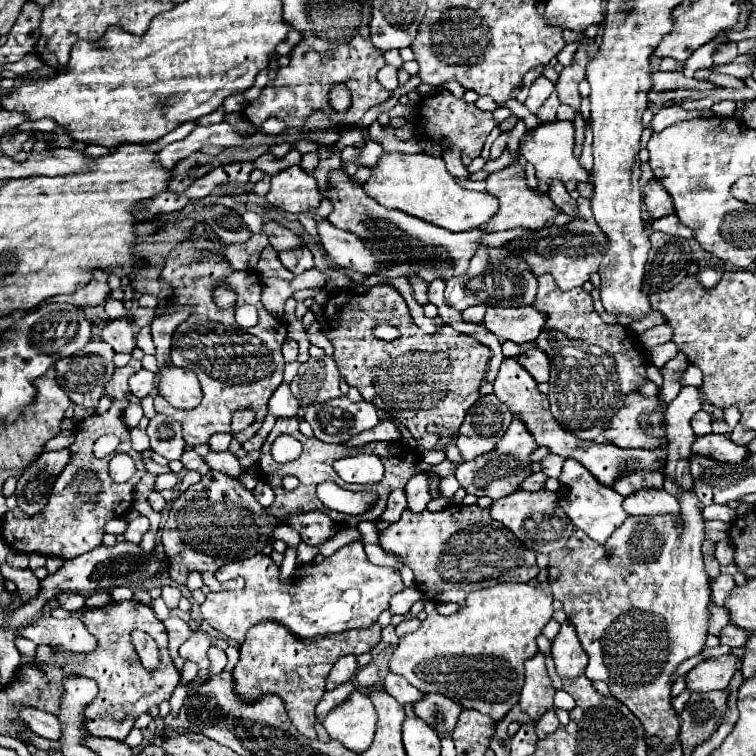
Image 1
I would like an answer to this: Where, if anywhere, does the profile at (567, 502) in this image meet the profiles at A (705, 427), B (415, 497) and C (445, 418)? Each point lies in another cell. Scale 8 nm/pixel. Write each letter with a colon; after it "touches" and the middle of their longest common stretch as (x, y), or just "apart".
A: apart
B: apart
C: apart

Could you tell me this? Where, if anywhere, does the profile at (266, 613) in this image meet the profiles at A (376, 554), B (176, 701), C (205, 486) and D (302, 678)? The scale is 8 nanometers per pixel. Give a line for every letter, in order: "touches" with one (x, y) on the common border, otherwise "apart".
A: touches (369, 560)
B: apart
C: touches (237, 560)
D: touches (278, 624)

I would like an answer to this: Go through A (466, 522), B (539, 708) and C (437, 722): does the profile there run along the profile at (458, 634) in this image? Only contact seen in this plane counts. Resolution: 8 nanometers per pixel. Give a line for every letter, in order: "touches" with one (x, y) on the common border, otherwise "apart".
A: touches (495, 585)
B: touches (524, 675)
C: touches (446, 696)

